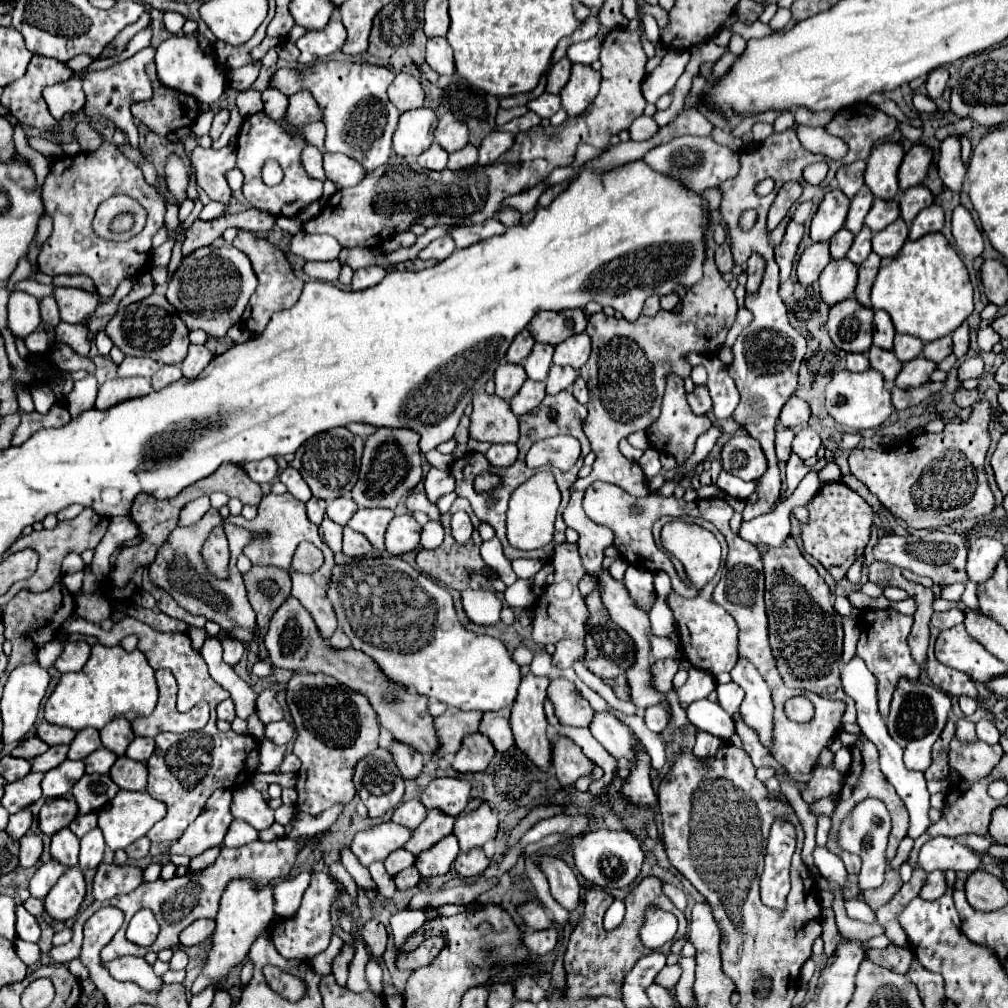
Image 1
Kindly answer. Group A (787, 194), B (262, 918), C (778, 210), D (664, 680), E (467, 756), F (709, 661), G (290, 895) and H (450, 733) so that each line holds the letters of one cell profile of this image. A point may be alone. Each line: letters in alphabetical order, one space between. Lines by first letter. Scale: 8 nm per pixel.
A C
B
D
E
F
G
H

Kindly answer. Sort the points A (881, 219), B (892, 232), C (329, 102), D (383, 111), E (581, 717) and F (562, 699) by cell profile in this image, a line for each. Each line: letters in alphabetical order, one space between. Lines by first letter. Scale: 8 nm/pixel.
A
B
C D
E F

